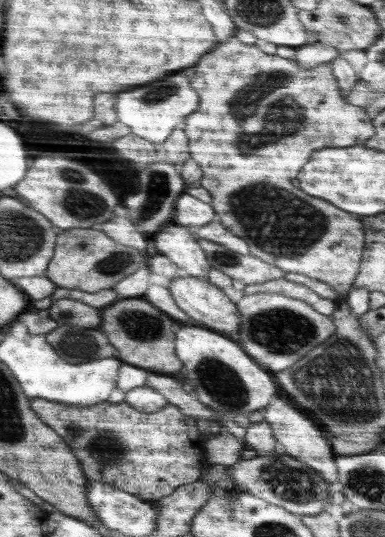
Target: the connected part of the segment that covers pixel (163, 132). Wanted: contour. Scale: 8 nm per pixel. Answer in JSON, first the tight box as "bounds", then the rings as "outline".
{"bounds":[115,74,199,142],"outline":[[[173,74],[153,84],[145,84],[141,88],[127,90],[117,96],[115,114],[117,120],[131,128],[131,133],[149,142],[163,142],[177,124],[183,124],[185,116],[196,111],[199,104],[197,92],[189,86],[189,80],[183,74]]]}

